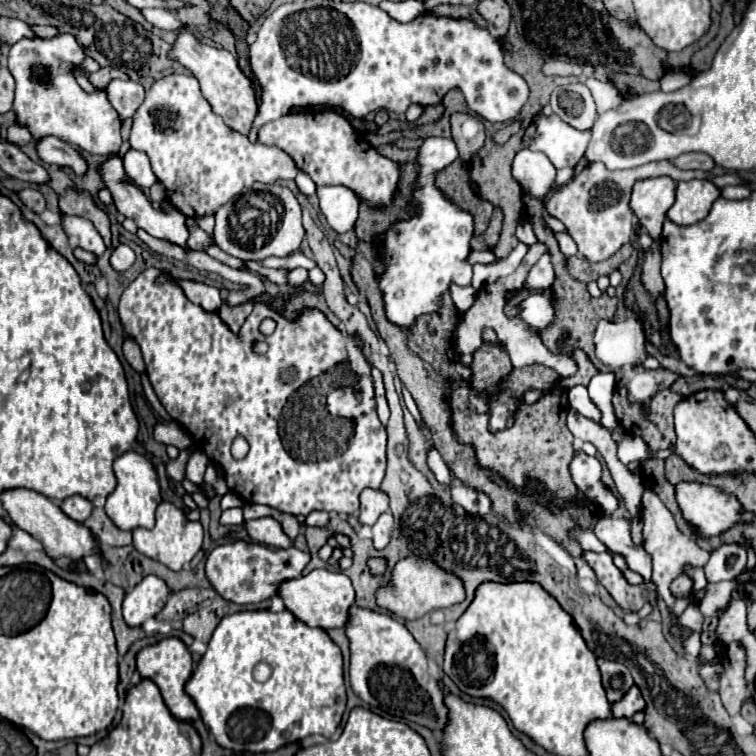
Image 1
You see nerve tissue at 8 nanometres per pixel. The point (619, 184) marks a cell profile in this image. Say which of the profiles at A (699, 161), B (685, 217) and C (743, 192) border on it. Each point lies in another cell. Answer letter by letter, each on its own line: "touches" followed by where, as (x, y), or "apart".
A: touches (689, 168)
B: touches (702, 179)
C: touches (732, 185)

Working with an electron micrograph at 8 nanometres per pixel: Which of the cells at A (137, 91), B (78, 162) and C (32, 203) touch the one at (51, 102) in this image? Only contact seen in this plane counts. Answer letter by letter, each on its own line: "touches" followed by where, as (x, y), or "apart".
A: touches (111, 104)
B: touches (57, 138)
C: apart

